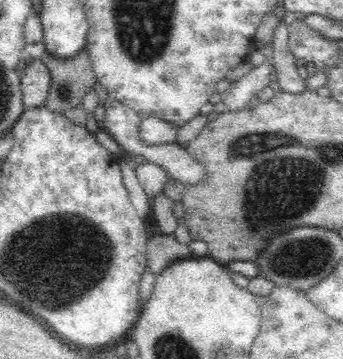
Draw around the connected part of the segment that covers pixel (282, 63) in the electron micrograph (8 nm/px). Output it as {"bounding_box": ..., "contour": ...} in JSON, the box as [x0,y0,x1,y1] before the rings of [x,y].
{"bounding_box":[273,22,308,94],"contour":[[[281,22],[276,26],[273,36],[273,67],[277,74],[277,81],[280,90],[290,91],[290,93],[298,94],[298,92],[308,91],[308,83],[306,79],[302,79],[296,71],[296,62],[293,53],[288,46],[289,42],[289,25]]]}

